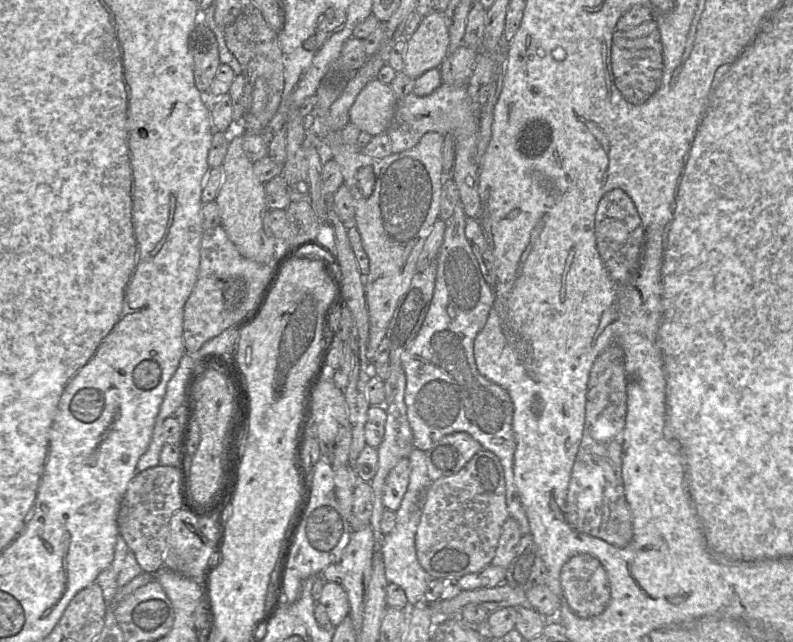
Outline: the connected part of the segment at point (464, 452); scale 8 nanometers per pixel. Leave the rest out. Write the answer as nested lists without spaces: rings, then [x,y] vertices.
[[[466,432],[442,437],[425,452],[431,482],[458,473],[481,448],[481,444]]]

